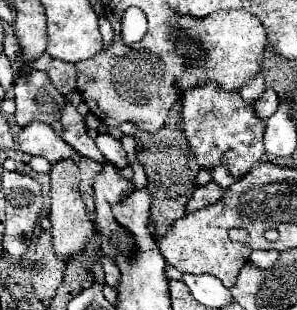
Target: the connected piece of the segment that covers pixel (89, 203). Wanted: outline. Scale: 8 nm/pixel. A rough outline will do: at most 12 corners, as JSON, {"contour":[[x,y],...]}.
{"contour":[[79,158],[81,196],[87,210],[93,212],[93,180],[103,170],[97,162]]}

